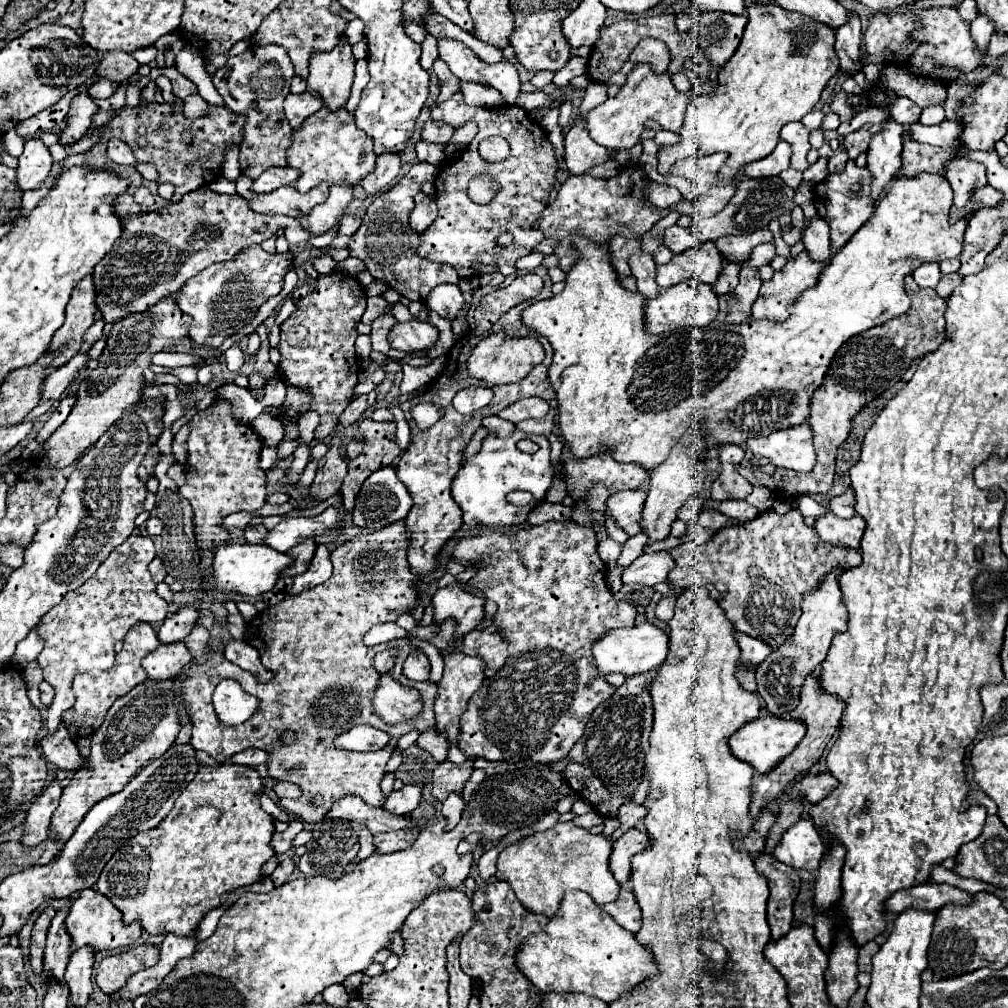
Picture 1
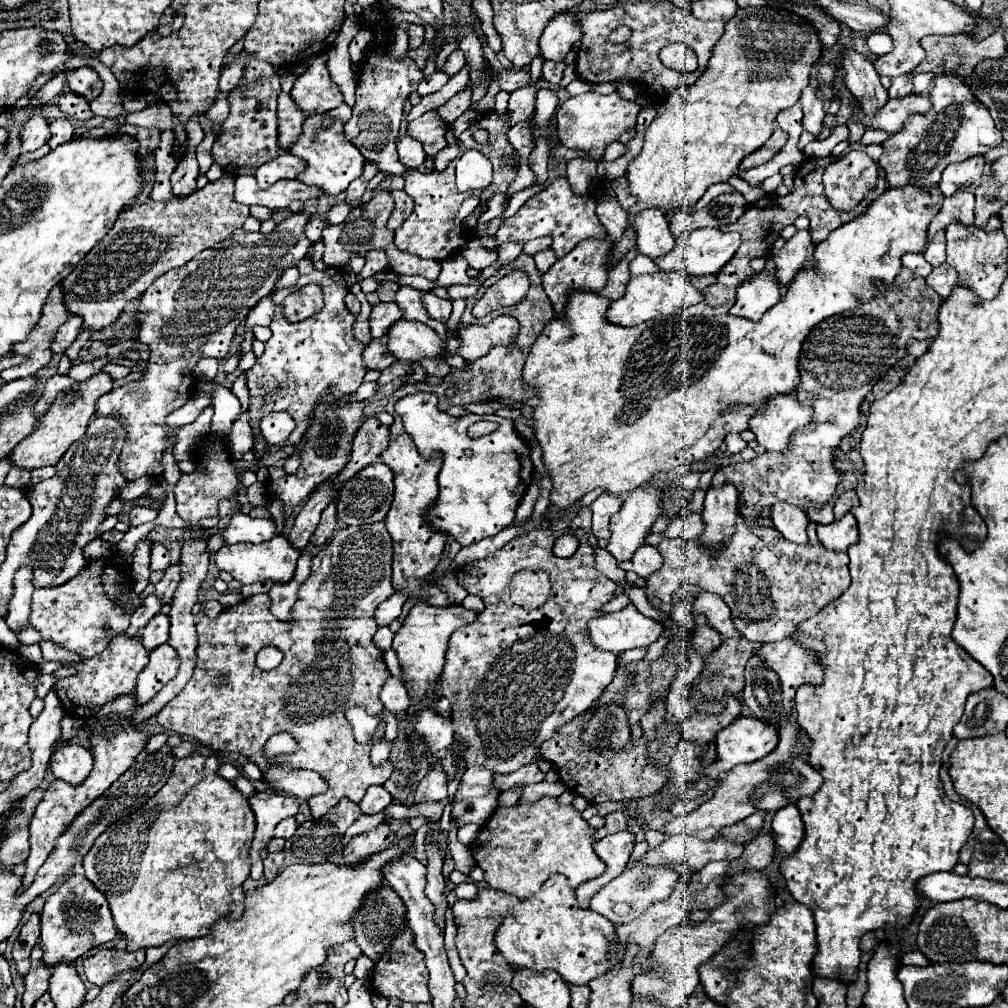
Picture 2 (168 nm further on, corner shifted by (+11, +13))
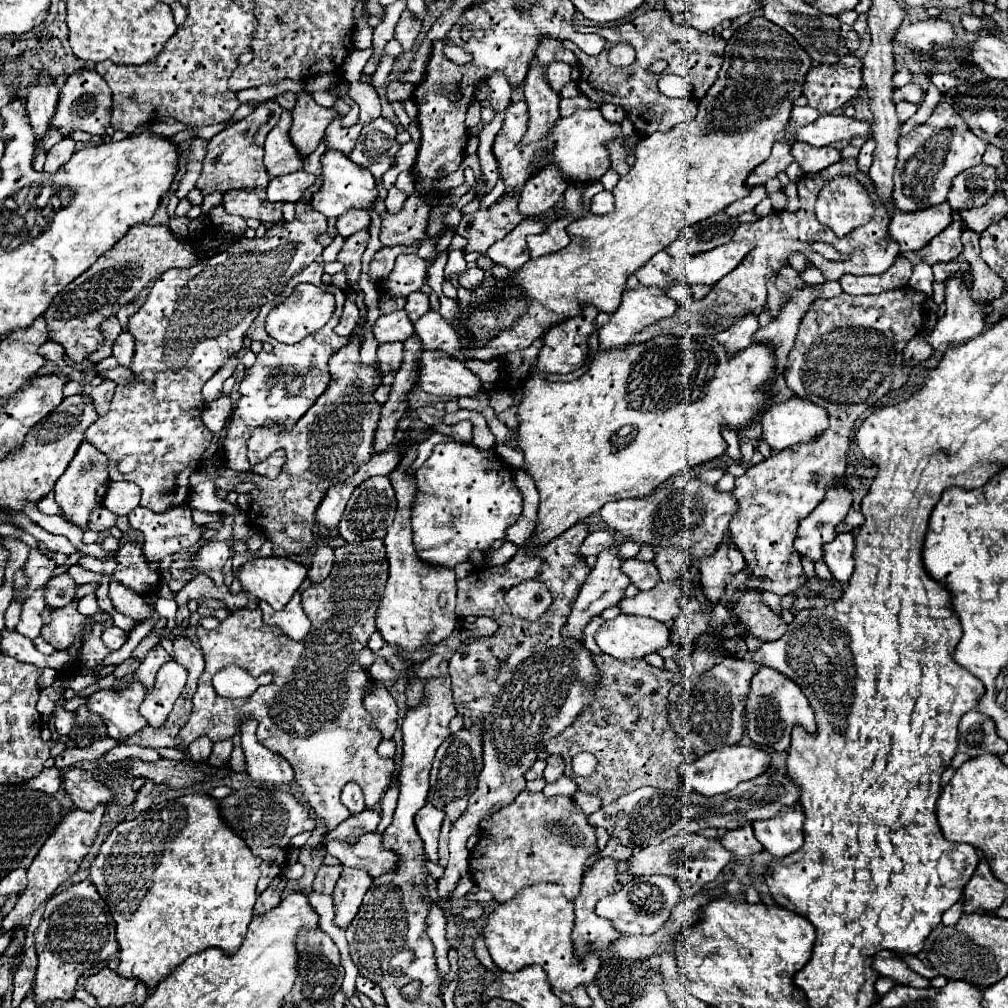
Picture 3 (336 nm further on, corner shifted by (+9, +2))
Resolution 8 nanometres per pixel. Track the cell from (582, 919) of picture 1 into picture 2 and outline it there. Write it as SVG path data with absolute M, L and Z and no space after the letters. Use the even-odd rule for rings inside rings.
M551 875L533 897L519 901L519 905L503 917L503 923L495 933L495 945L509 965L519 969L529 967L535 971L553 969L571 985L587 985L591 979L603 975L613 965L613 959L617 959L613 923L591 909L581 909L577 905L573 889L567 885L567 879L563 875Z

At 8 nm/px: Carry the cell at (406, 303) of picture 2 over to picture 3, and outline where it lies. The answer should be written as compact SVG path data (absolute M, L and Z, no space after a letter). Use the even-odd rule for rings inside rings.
M415 292L407 296L407 304L405 304L405 312L409 314L409 320L415 324L423 314L427 314L431 310L429 304L429 296L423 292Z

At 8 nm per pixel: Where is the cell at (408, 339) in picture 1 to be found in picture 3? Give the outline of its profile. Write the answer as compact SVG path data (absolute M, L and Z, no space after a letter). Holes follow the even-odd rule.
M421 350L417 386L437 396L473 396L481 390L479 378L443 350Z

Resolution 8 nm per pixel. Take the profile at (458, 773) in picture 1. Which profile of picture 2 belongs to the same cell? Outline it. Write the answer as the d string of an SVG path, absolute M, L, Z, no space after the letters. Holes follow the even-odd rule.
M433 765L431 771L423 777L423 781L415 789L415 803L423 801L441 801L447 797L447 775L441 765Z

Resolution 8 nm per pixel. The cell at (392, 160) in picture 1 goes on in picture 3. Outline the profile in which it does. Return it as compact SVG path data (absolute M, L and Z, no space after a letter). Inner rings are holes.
M351 208L343 216L339 216L337 230L339 230L339 234L343 238L347 238L347 236L351 236L351 234L367 228L369 222L371 222L369 220L369 212L365 208Z

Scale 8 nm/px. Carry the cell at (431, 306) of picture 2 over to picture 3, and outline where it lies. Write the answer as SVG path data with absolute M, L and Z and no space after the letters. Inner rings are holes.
M435 310L427 312L415 322L415 334L421 338L423 348L443 348L451 356L463 356L463 346L455 328Z

